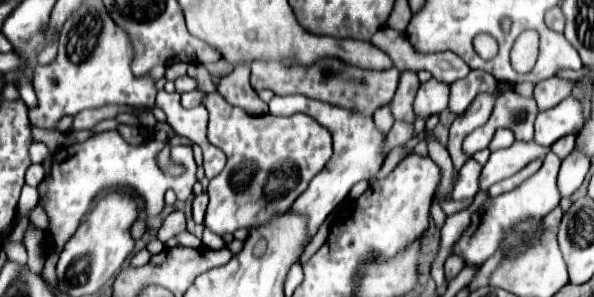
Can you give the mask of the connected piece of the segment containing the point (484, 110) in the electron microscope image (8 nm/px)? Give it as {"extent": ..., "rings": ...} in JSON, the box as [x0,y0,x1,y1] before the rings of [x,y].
{"extent":[447,81,513,185],"rings":[[[499,81],[495,93],[479,93],[479,95],[473,99],[473,103],[467,107],[465,113],[459,115],[459,117],[453,121],[447,143],[449,155],[451,155],[453,165],[455,165],[453,185],[457,183],[457,173],[459,173],[459,169],[461,169],[463,163],[467,161],[467,155],[461,151],[461,143],[463,143],[465,135],[471,133],[473,129],[481,127],[481,125],[489,119],[489,115],[491,115],[491,111],[493,111],[493,105],[495,105],[495,101],[497,101],[497,95],[505,93],[505,91],[511,89],[511,87],[513,87],[511,83],[501,83],[501,81]]]}

